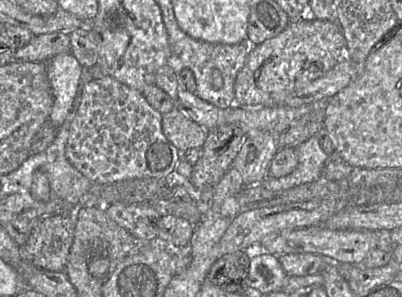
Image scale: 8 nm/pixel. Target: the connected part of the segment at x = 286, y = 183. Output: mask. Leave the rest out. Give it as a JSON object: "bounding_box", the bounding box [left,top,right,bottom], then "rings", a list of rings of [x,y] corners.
{"bounding_box":[262,135,329,191],"rings":[[[317,135],[301,143],[297,154],[298,165],[292,173],[280,178],[267,176],[262,183],[272,191],[280,191],[322,178],[322,168],[329,155],[321,148]]]}

